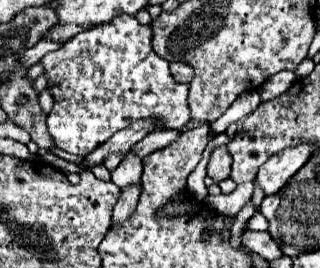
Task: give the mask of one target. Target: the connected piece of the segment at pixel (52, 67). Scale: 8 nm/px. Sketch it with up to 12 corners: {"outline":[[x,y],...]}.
{"outline":[[133,16],[39,64],[57,148],[85,156],[137,120],[191,120],[187,84]]}

